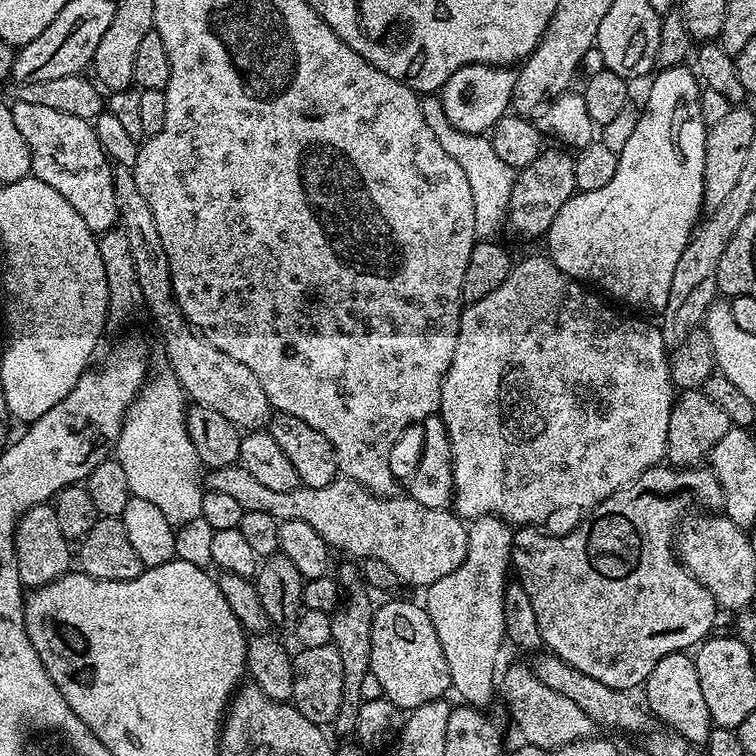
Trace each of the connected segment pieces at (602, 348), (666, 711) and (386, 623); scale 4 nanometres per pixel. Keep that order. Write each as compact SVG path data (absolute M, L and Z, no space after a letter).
M547 255L528 256L525 260L517 259L512 265L512 273L498 286L498 290L486 294L486 298L473 300L460 313L460 329L458 330L458 346L454 346L454 358L450 362L448 369L444 371L444 381L442 382L442 394L440 395L440 411L438 415L446 426L446 434L450 434L450 450L452 451L452 469L454 470L454 511L461 520L471 522L484 515L500 516L501 519L512 526L540 526L543 520L548 520L559 508L584 508L590 510L595 504L601 504L610 494L614 494L620 488L625 488L630 482L638 479L647 468L657 467L667 457L668 454L668 431L670 430L670 410L674 399L674 385L672 383L672 373L670 371L670 352L664 343L664 334L659 327L647 324L644 320L635 320L632 316L619 316L612 308L607 308L601 297L595 291L587 292L585 285L568 276L554 262L548 259Z
M687 651L666 654L666 658L662 658L654 670L650 670L648 679L642 685L643 692L648 711L665 729L678 733L694 746L707 745L708 735L714 725L710 710L706 710L695 659Z
M392 600L381 608L379 605L372 613L370 643L371 672L378 678L383 697L401 710L411 710L431 700L441 699L444 691L452 688L442 643L426 608L419 603Z

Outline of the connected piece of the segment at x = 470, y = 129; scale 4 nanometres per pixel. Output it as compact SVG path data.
M467 64L445 82L438 95L446 117L459 131L479 136L487 133L511 109L516 72L499 64Z

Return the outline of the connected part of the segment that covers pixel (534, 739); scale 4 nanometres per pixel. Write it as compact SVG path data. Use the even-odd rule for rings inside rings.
M516 664L504 672L504 681L499 681L499 691L504 691L504 704L520 731L520 736L525 745L533 748L561 748L572 744L575 740L586 740L593 735L594 725L592 719L576 703L570 702L558 690L550 690L550 686L542 686L531 669L524 665Z

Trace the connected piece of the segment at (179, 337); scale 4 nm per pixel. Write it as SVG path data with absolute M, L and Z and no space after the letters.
M117 164L113 167L112 177L114 202L118 202L120 215L118 224L126 234L126 243L134 258L134 271L138 273L138 290L142 290L143 307L148 307L148 312L160 331L164 356L168 359L167 367L178 378L178 382L184 387L185 397L193 405L218 410L222 418L241 430L263 429L270 416L270 405L266 390L262 390L262 382L258 382L258 378L254 378L254 373L248 367L242 366L242 362L222 354L218 346L205 340L185 319L174 298L170 282L170 262L166 258L165 248L162 247L158 226L154 226L154 214L150 214L150 206L146 203L146 198L142 198L138 182L134 182L132 170Z

